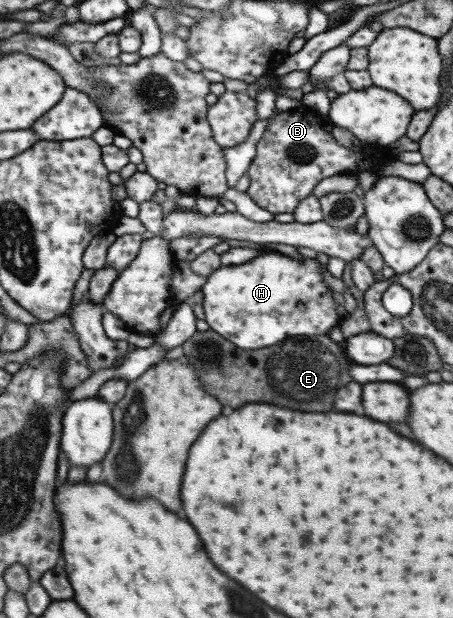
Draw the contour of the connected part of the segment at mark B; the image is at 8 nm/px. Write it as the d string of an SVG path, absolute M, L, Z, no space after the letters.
M301 104L291 111L275 111L270 118L264 134L256 143L255 155L245 173L250 177L246 193L256 206L268 210L272 215L291 213L322 178L368 171L387 158L382 156L388 152L385 148L363 146L361 150L354 151L338 144L330 135L333 125L328 120L328 112L320 114Z

